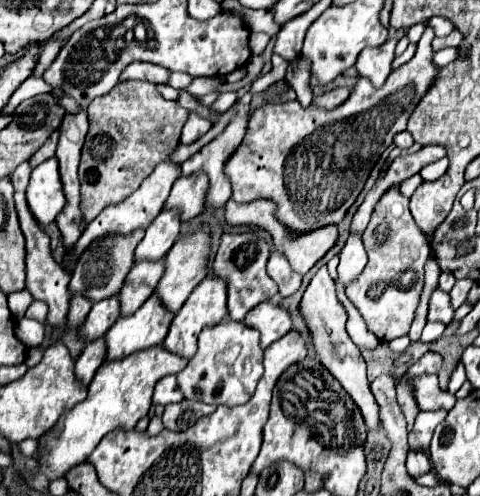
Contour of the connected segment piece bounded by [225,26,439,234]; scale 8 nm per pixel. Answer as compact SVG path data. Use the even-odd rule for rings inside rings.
M427 26L411 62L407 62L399 70L393 70L381 88L373 88L367 78L359 78L351 96L333 110L325 110L319 106L301 108L297 100L275 104L267 102L257 108L253 114L253 126L249 126L241 146L237 148L237 154L233 154L233 158L229 158L225 166L227 176L233 184L231 198L235 202L251 202L257 198L273 200L277 204L275 218L293 234L307 234L329 224L339 224L363 190L373 166L377 164L385 148L391 146L393 136L405 130L413 106L417 106L421 94L425 94L425 90L429 88L429 82L433 82L433 78L437 76L439 68L433 68L431 64L431 40L433 28Z

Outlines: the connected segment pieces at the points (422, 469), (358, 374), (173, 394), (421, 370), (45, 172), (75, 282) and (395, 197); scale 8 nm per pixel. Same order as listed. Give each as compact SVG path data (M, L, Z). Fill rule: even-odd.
M411 450L411 452L407 454L407 472L409 472L409 476L417 478L417 476L421 476L421 474L427 474L429 470L431 470L429 458L427 458L423 452Z
M321 266L319 272L315 274L315 278L309 282L303 300L301 300L301 314L313 334L313 342L315 342L315 350L317 356L321 360L321 364L341 382L341 386L345 388L345 392L353 398L353 402L357 404L357 408L363 414L365 424L375 430L379 426L377 420L377 402L369 390L369 382L367 382L367 374L365 374L365 360L359 354L359 348L353 344L353 340L349 338L347 330L345 330L345 322L347 322L347 314L345 308L339 304L337 296L335 296L335 284L327 272L327 266Z
M165 376L157 382L155 386L155 394L153 394L153 404L173 404L173 402L181 402L183 394L177 386L177 378L175 376Z
M427 352L421 360L417 360L407 374L409 376L419 376L419 374L437 374L437 370L441 368L441 356L435 352Z
M45 160L39 164L27 186L27 204L39 226L47 226L65 206L65 194L61 190L57 160Z
M133 230L131 234L123 234L123 236L121 234L103 234L103 236L95 238L87 246L87 250L79 256L77 268L71 274L69 292L85 294L85 296L89 296L91 302L97 302L97 300L117 294L135 262L133 252L135 252L135 246L141 242L143 234L145 234L145 230Z
M397 188L387 190L387 194L383 194L383 198L377 202L371 222L363 232L363 246L369 262L365 270L347 284L345 294L361 312L367 330L381 342L391 342L409 332L421 300L423 264L427 260L427 238L421 234L421 230L417 230L417 224L409 214L409 198L401 196ZM405 272L411 274L411 280L401 286Z

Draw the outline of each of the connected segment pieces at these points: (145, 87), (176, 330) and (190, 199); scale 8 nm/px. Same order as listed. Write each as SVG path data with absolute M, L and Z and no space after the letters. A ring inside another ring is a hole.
M119 82L109 94L95 98L87 108L89 132L81 150L81 166L79 166L79 182L81 182L81 210L85 218L91 222L105 206L117 204L125 200L129 194L137 190L137 186L153 172L153 168L169 160L173 150L179 146L181 128L187 120L187 110L177 102L165 100L151 82Z
M207 276L197 288L195 292L189 296L189 300L183 304L183 308L175 314L169 334L163 340L163 346L169 352L175 352L183 358L191 358L197 352L197 336L205 326L215 326L217 322L221 322L221 318L227 316L227 280L221 276Z
M195 172L191 176L181 176L167 198L165 208L179 208L181 220L191 220L199 216L205 206L205 196L209 190L209 178L205 172Z

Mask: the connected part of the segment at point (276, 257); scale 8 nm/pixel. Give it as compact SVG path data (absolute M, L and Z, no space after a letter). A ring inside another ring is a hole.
M273 252L269 262L267 262L267 274L275 280L275 284L279 286L279 294L281 298L287 298L291 294L295 294L301 286L301 280L303 276L297 274L289 262L283 258L283 254L279 252Z

